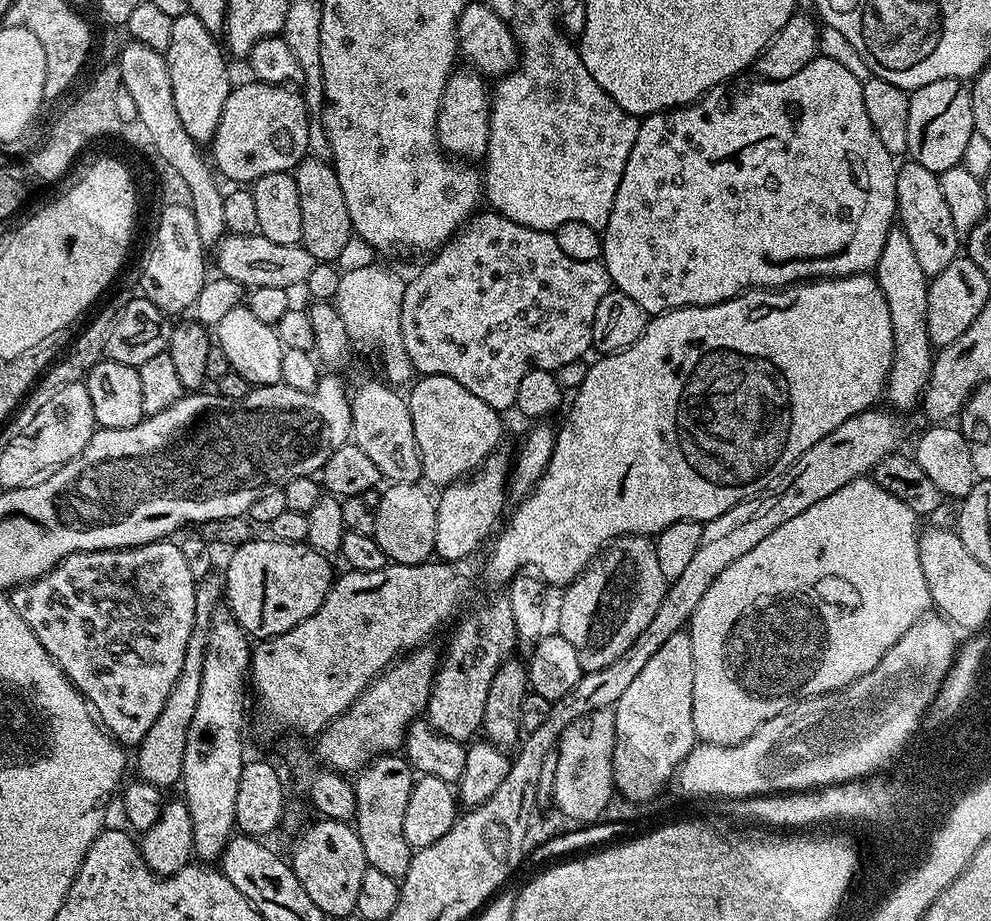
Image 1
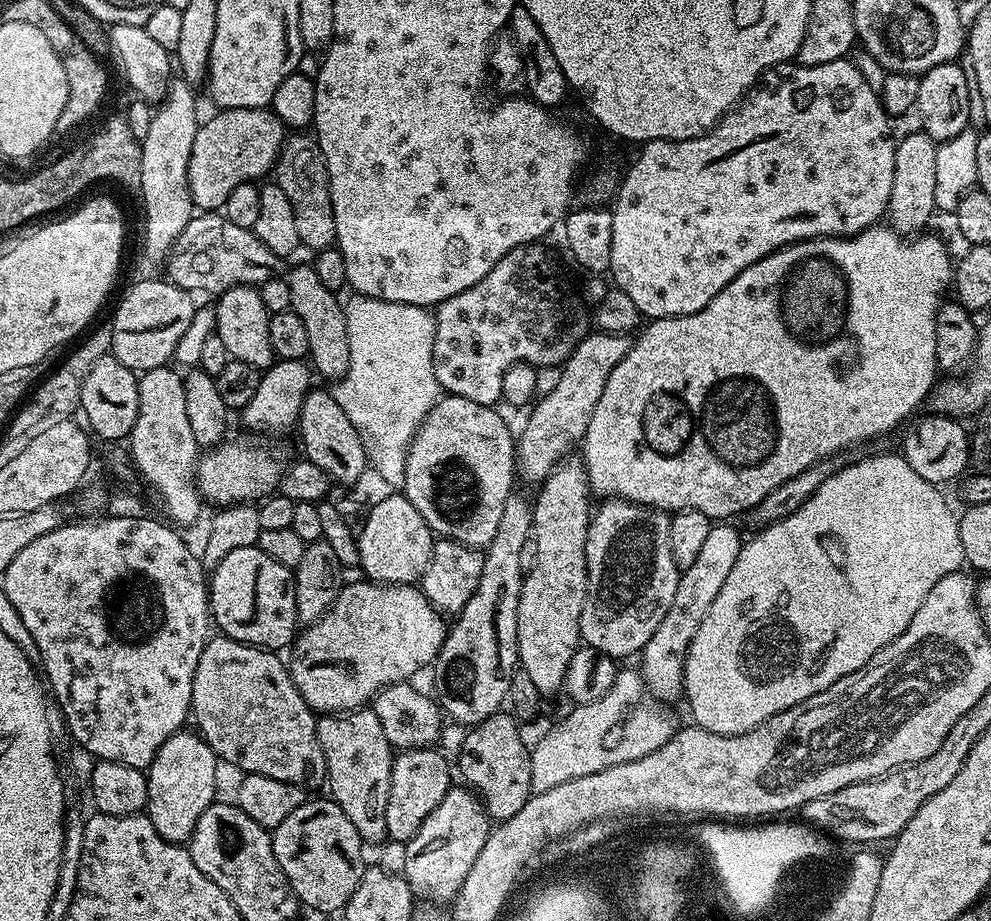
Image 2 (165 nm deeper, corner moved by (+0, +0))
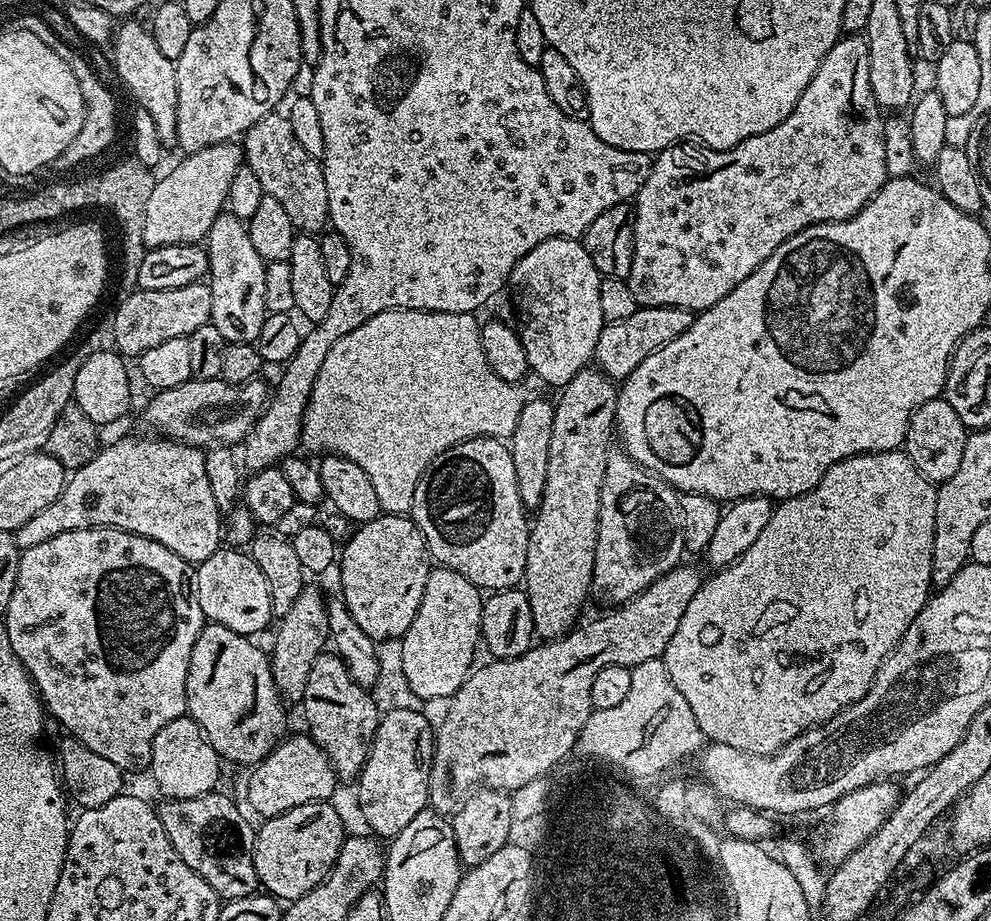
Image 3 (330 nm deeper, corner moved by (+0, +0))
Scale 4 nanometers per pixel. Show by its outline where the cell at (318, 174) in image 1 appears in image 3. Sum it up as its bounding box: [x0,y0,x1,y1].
[242,111,330,236]

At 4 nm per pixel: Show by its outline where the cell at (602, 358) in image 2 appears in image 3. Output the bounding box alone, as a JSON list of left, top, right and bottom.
[593,306,693,382]

